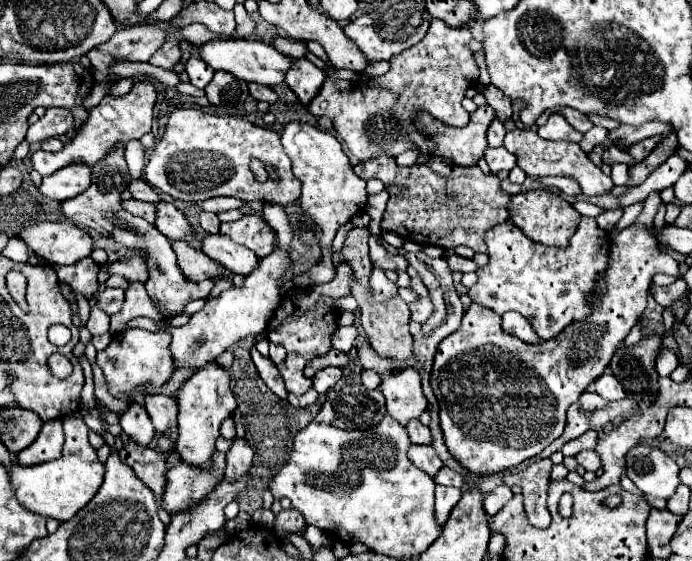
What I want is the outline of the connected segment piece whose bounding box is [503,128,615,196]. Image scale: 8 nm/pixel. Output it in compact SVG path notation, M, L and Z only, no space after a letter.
M515 128L505 136L503 146L517 156L517 166L533 178L543 178L543 176L571 176L579 182L581 190L585 196L601 196L609 194L611 188L615 186L609 176L601 172L599 166L595 166L589 156L581 150L579 144L575 142L551 142L543 140L537 136L535 130L525 130L525 128Z

